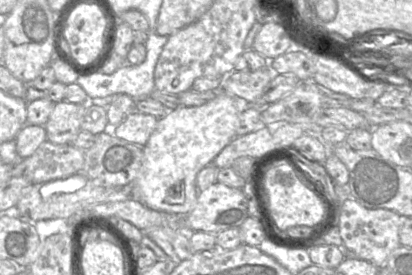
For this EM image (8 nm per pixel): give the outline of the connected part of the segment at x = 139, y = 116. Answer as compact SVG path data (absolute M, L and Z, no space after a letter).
M134 111L117 127L110 129L116 137L144 146L154 132L157 123L156 117Z

